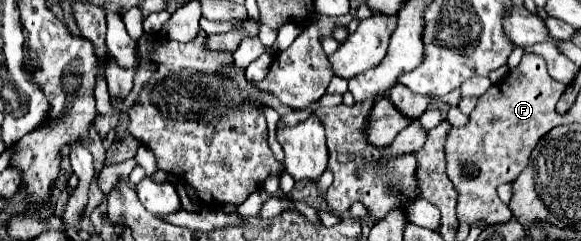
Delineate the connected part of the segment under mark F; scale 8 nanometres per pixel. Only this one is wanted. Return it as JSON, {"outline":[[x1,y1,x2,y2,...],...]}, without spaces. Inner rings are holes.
{"outline":[[524,53,518,67,510,69,506,79,494,87,496,93,484,93,478,99,478,107,470,115,470,123,466,127,452,127,448,141,446,141,446,159,448,159,448,175,454,187,458,189,458,219,466,223,476,223,482,219,486,225,490,223,504,223,512,219,512,211,506,203,498,199,496,187,500,183,512,183,520,171,526,167,530,151,536,147,538,139,546,135,550,129,554,129,560,123,560,115,556,113,556,103,560,95,564,93,564,83,550,79,546,71,545,60,536,53]]}

